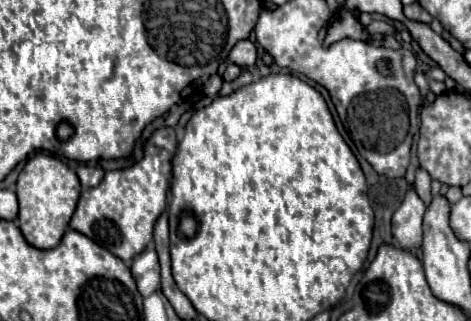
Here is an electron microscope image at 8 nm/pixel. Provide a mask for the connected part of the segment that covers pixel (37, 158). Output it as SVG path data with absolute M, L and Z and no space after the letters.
M36 153L28 159L22 173L18 175L16 195L20 203L18 227L24 239L36 249L54 249L60 243L64 231L68 229L80 197L80 181L76 173L70 171L62 161L46 153Z

